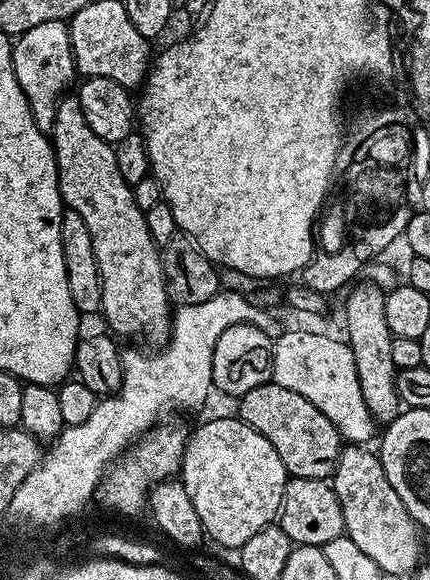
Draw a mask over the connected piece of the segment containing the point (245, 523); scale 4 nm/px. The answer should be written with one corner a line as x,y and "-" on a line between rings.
230,415
214,417
191,432
182,456
180,480
188,491
188,499
192,499
192,507
196,507
196,515
200,515
203,534
226,549
238,551
252,535
277,518
288,474
284,463
280,463
280,455
276,455
276,447
272,447
260,431
248,427
248,423
236,415

